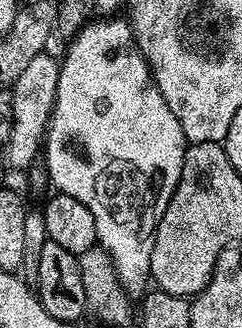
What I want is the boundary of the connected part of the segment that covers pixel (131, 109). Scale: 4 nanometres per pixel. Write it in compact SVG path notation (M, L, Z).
M106 17L89 23L72 36L70 43L73 44L65 59L60 60L53 116L49 118L43 144L43 166L49 172L50 184L60 194L75 197L75 201L83 201L83 205L91 209L99 246L109 252L126 292L137 297L150 282L151 249L155 245L157 222L175 193L187 140L179 121L175 121L175 113L171 113L167 101L163 101L149 62L141 56L133 39L133 28L124 18Z

